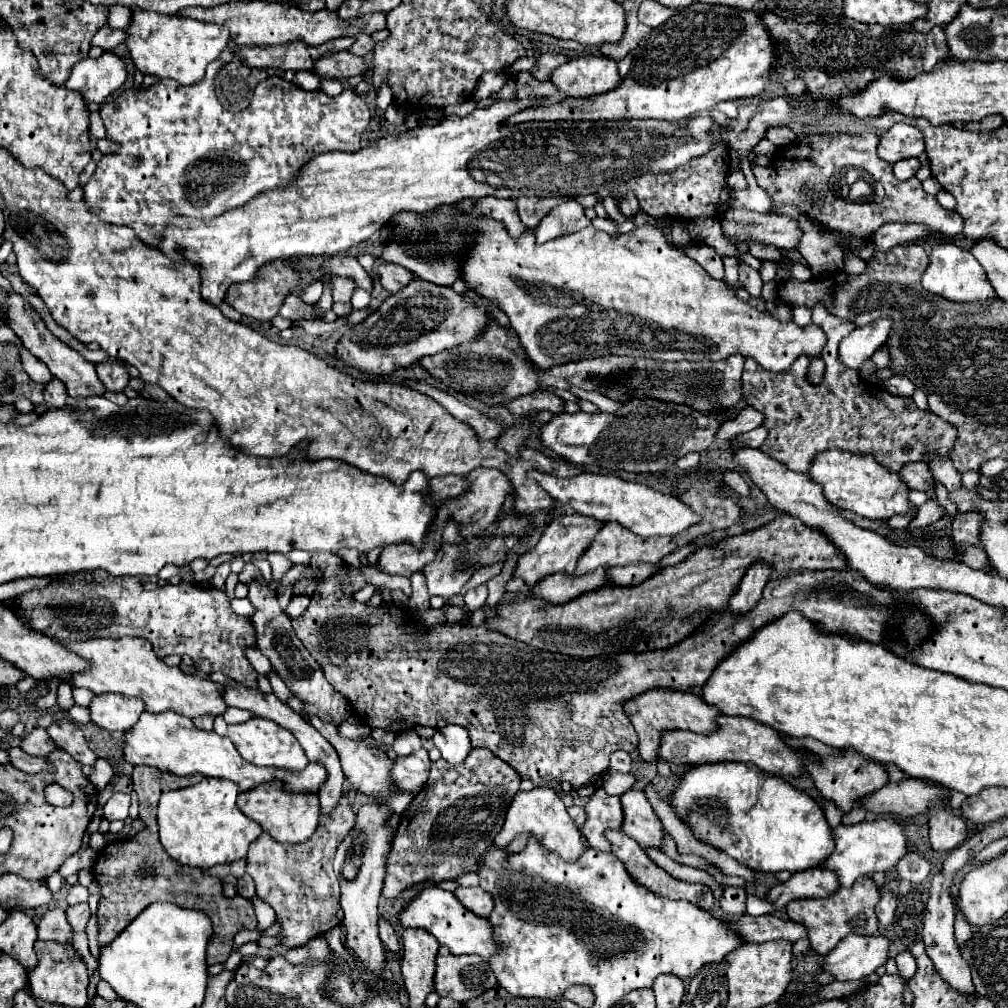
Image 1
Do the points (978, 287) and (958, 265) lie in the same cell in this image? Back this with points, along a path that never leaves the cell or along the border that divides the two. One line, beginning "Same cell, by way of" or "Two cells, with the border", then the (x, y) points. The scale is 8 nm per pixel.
Same cell, by way of (970, 277)

